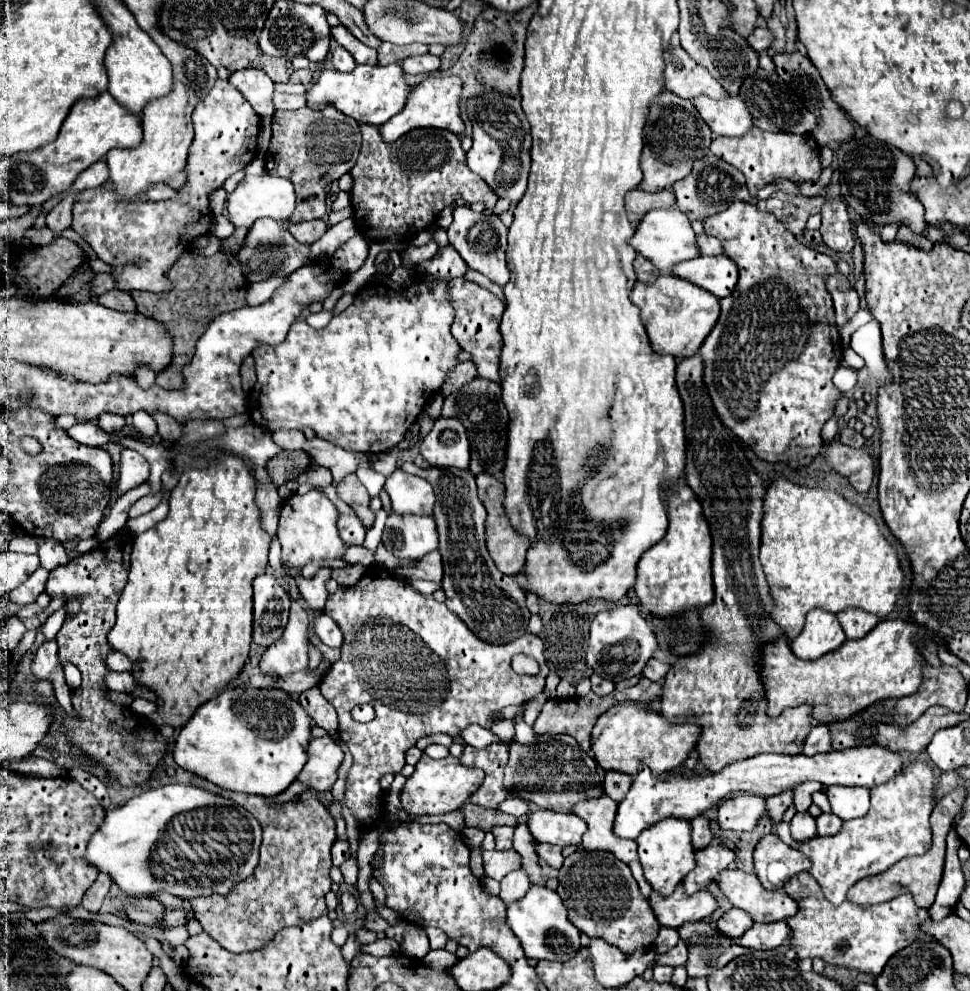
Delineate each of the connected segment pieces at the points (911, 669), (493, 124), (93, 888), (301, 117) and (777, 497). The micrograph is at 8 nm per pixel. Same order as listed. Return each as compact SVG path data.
M884 619L866 637L856 641L848 639L836 651L830 651L816 661L804 661L792 653L788 639L780 637L774 645L770 645L770 649L766 649L766 657L762 657L768 713L778 715L786 707L812 703L816 721L842 721L858 713L858 709L874 705L874 701L912 695L924 679L924 655L920 647L926 641L942 643L944 639L914 621Z
M482 93L482 97L474 97L474 101L470 101L468 115L474 129L474 145L468 151L468 167L480 175L500 199L510 199L514 207L526 193L532 147L530 125L522 113L520 101L502 93Z
M104 873L98 875L98 879L90 885L90 889L86 891L86 895L82 897L82 907L88 911L100 911L100 905L104 901L104 897L108 895L108 889L112 885L112 879Z
M310 107L298 111L276 111L272 119L272 139L268 149L266 171L270 175L288 177L296 191L296 211L286 223L302 223L320 219L326 213L324 185L348 173L360 153L358 121L346 117L334 107L314 111Z
M784 477L776 479L766 491L760 561L776 603L772 617L790 639L802 631L804 615L814 607L832 613L858 607L884 619L894 609L904 587L904 571L900 567L898 553L880 533L880 527L872 515L864 513L858 505L832 489L802 487Z

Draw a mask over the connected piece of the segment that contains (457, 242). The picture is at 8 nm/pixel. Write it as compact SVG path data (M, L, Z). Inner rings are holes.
M456 207L454 209L454 221L446 229L450 245L460 253L460 257L466 261L466 265L482 275L486 275L492 283L504 287L508 283L508 267L506 267L506 235L508 229L502 225L500 217L490 213L474 213L468 207Z

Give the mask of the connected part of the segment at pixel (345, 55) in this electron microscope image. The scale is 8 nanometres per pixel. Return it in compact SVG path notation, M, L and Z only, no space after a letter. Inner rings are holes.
M336 47L332 51L332 65L338 71L352 71L356 67L356 61L354 61L354 57L344 47Z

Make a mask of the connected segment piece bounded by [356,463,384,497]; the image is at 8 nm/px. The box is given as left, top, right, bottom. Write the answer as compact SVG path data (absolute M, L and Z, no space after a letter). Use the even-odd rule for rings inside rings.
M362 463L360 469L356 471L356 475L358 475L360 481L364 483L364 487L368 489L368 495L370 495L370 497L378 497L378 495L380 495L382 485L384 485L384 475L380 475L380 473L372 473L368 463Z

